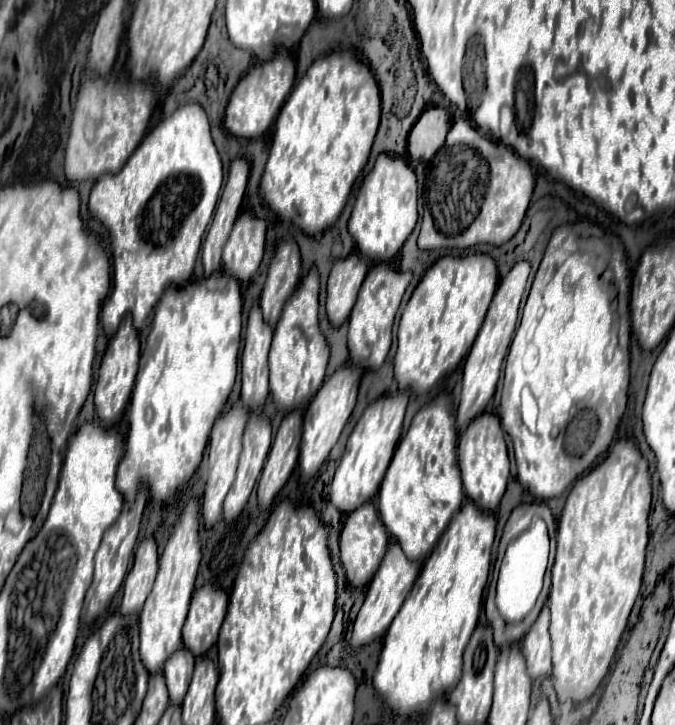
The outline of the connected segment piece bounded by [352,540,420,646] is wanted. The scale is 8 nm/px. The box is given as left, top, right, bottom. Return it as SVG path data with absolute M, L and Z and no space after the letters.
M392 540L388 544L388 550L386 550L386 556L384 560L380 562L376 574L372 576L370 584L368 584L368 592L366 592L366 600L356 616L356 622L354 622L354 634L352 634L352 644L354 646L364 646L380 636L384 636L384 632L388 630L392 618L398 614L400 606L404 604L408 592L412 590L412 584L416 582L418 578L418 572L420 572L420 562L412 562L404 556L400 544L396 540Z

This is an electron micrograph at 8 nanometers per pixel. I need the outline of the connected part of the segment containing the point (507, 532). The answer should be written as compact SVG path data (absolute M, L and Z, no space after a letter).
M520 504L512 510L508 522L506 522L506 528L504 528L504 534L502 534L502 540L500 540L500 550L506 548L506 544L516 536L520 534L524 528L530 526L532 522L532 516L534 514L540 514L540 518L548 520L548 530L554 530L556 526L556 520L552 516L552 512L548 510L548 506L540 506L540 504Z

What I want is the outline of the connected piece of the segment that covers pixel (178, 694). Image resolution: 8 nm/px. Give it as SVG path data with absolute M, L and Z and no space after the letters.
M180 646L164 664L164 676L166 676L166 686L170 694L172 704L180 704L186 690L188 682L194 670L194 656L188 648Z

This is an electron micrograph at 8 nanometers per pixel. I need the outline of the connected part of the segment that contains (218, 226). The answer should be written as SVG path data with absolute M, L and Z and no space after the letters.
M238 156L230 162L228 168L228 178L222 190L222 196L218 200L218 206L214 210L214 218L210 224L210 230L206 234L206 240L202 244L202 264L204 264L204 274L212 274L222 268L220 262L220 250L232 230L232 222L236 214L240 212L244 190L246 190L246 180L248 180L250 166L246 158Z

